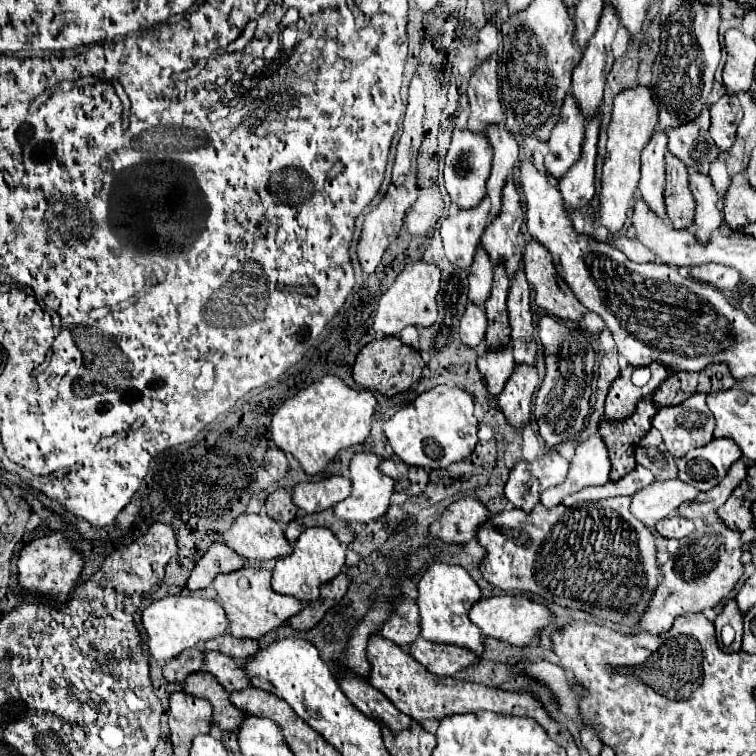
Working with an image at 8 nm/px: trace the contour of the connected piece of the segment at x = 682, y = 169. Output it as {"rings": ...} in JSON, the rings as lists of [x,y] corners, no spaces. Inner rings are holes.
{"rings":[[[667,155],[667,181],[665,181],[665,209],[671,225],[675,229],[685,229],[693,225],[695,199],[689,191],[687,167],[681,159]]]}

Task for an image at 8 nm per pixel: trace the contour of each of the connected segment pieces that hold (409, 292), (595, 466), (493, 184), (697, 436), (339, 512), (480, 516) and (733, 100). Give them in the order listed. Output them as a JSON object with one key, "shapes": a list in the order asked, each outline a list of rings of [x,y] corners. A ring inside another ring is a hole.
{"shapes":[[[[417,261],[407,265],[395,279],[395,283],[381,295],[377,313],[373,319],[373,329],[379,337],[385,335],[399,335],[401,329],[409,325],[417,327],[429,327],[437,319],[437,291],[439,291],[439,279],[441,271],[437,265]]],[[[591,435],[585,441],[577,443],[575,455],[567,473],[567,479],[557,485],[549,487],[541,493],[541,503],[551,509],[561,503],[563,497],[587,487],[587,485],[605,485],[609,481],[609,457],[605,443],[599,435]]],[[[489,125],[487,137],[489,143],[493,147],[493,169],[491,169],[491,177],[487,181],[487,195],[491,199],[491,215],[489,219],[497,217],[497,211],[501,207],[501,191],[505,185],[505,177],[511,173],[513,165],[517,163],[517,155],[519,155],[519,145],[515,141],[515,137],[501,125]]],[[[693,393],[687,401],[671,407],[661,407],[657,415],[653,417],[653,427],[663,435],[663,441],[667,445],[667,451],[673,457],[681,457],[689,449],[703,447],[713,439],[713,413],[709,413],[709,407],[705,403],[705,393]]],[[[355,453],[353,455],[351,467],[349,467],[351,481],[353,481],[353,493],[345,501],[341,501],[333,507],[335,517],[339,517],[347,523],[367,523],[367,521],[379,519],[381,515],[387,513],[387,509],[391,505],[391,495],[393,495],[393,481],[379,471],[379,463],[381,463],[381,459],[373,453]]],[[[461,497],[431,525],[431,533],[445,543],[469,543],[477,539],[477,529],[487,521],[487,507],[475,497]]],[[[725,93],[711,105],[711,137],[721,151],[727,151],[735,141],[735,131],[743,119],[743,109],[737,95]]]]}

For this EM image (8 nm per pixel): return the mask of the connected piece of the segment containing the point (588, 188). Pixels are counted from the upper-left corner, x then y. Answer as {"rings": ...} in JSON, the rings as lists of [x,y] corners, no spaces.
{"rings":[[[597,113],[585,125],[585,141],[581,147],[579,161],[559,179],[559,191],[567,207],[585,207],[595,195],[595,153],[597,153],[597,133],[599,133]]]}

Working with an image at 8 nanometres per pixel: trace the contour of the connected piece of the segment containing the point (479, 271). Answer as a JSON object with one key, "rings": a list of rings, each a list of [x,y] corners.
{"rings":[[[477,247],[473,265],[469,267],[469,299],[477,305],[483,305],[489,297],[493,281],[493,265],[483,247]]]}

